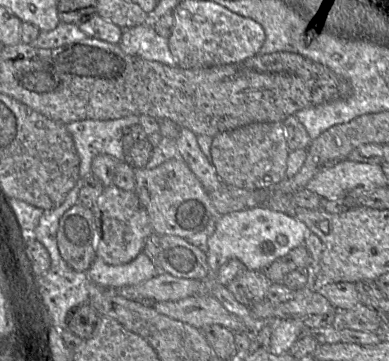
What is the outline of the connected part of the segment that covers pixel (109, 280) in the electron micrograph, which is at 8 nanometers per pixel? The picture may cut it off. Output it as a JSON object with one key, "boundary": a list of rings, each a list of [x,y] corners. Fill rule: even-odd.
{"boundary":[[[142,251],[132,261],[121,265],[109,265],[96,256],[86,271],[89,279],[102,287],[136,285],[161,272]]]}

